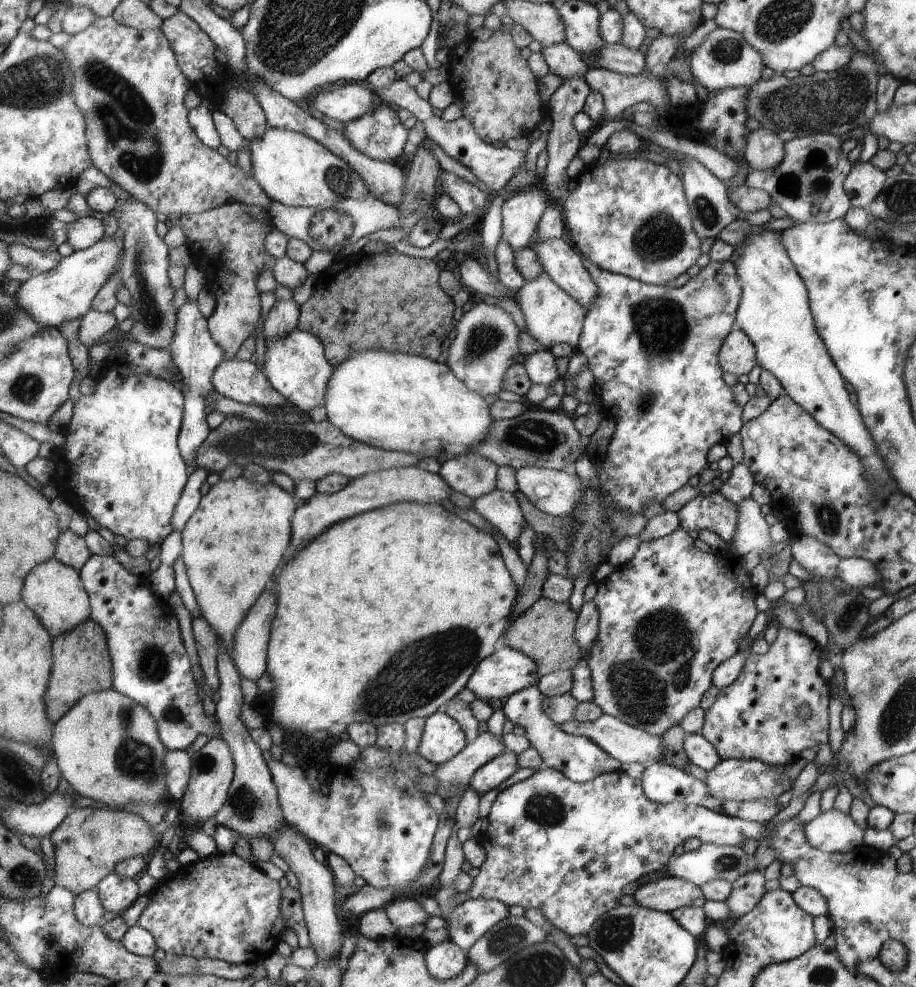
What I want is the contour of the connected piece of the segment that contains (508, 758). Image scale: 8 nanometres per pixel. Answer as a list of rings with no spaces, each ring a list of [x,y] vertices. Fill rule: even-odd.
[[[510,749],[504,750],[500,756],[496,756],[488,763],[478,768],[470,780],[470,788],[483,795],[489,790],[495,789],[510,778],[518,769],[518,755]]]

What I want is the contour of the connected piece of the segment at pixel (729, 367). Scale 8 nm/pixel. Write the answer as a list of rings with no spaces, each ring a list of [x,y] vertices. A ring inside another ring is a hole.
[[[735,327],[722,343],[720,361],[725,372],[738,377],[748,374],[757,365],[757,346],[746,332]]]

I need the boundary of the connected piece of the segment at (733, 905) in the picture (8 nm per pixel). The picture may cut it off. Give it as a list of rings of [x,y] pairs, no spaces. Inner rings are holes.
[[[752,870],[733,882],[733,890],[726,900],[730,908],[729,924],[750,912],[766,894],[766,878],[763,870]]]

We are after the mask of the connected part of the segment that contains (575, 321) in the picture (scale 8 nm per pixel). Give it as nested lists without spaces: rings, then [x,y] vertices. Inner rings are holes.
[[[542,273],[538,278],[526,281],[526,284],[516,291],[516,303],[526,319],[525,330],[540,346],[547,350],[559,342],[569,344],[574,350],[580,346],[580,332],[584,331],[588,311],[549,274]]]

